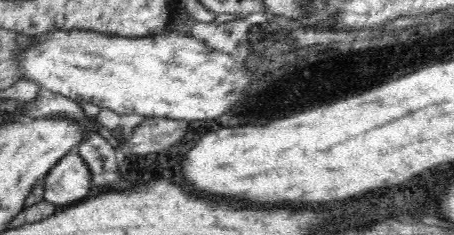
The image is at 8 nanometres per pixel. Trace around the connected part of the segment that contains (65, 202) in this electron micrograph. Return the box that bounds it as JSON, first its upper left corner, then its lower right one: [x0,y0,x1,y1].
[44,147,91,208]

